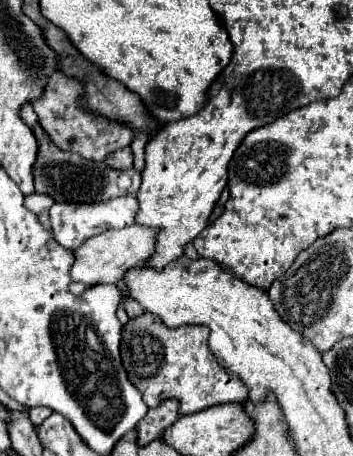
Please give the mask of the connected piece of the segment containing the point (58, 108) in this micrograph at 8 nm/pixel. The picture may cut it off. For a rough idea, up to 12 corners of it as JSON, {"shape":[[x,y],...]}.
{"shape":[[62,71],[32,99],[40,125],[62,151],[90,161],[134,137],[80,107],[82,83]]}

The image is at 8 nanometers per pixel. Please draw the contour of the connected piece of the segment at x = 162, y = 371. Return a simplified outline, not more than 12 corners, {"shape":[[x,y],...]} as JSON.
{"shape":[[144,313],[122,365],[148,407],[180,415],[244,403],[208,347],[208,327]]}

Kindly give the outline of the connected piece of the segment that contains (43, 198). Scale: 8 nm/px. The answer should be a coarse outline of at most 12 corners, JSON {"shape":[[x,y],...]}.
{"shape":[[34,193],[24,203],[30,211],[40,213],[50,209],[50,195]]}

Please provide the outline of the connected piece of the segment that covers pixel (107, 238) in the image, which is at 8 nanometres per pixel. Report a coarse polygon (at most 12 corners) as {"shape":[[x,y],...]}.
{"shape":[[124,227],[84,241],[70,269],[88,287],[122,281],[154,253],[156,231]]}

